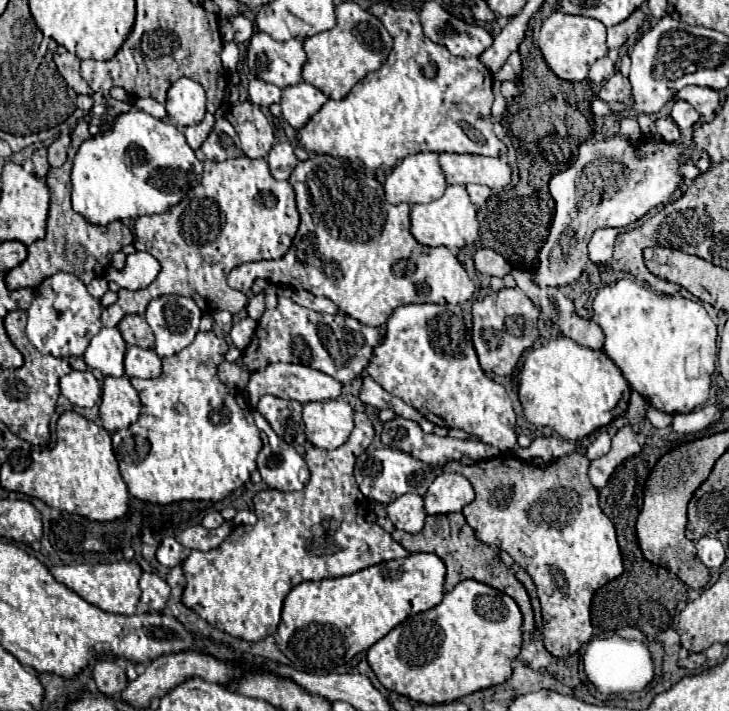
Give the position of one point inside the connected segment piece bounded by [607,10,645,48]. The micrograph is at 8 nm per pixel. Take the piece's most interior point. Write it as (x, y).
(617, 35)

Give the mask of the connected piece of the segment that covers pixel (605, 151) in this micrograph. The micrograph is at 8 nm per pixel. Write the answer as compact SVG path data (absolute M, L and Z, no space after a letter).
M613 134L607 140L585 140L579 146L579 156L573 166L559 172L549 182L549 192L555 200L555 216L547 242L539 252L537 271L530 272L535 283L562 287L575 282L589 264L587 244L591 234L599 228L625 230L641 220L653 208L663 206L681 186L683 176L679 168L693 162L695 146L681 142L667 142L655 136L641 136L635 142Z

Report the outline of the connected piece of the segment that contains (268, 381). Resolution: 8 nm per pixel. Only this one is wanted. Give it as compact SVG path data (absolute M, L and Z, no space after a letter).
M269 364L265 370L257 370L251 374L251 380L247 384L247 400L249 400L249 406L252 411L255 411L259 398L265 396L265 394L273 394L277 398L291 398L291 400L297 400L301 404L307 404L307 402L319 402L319 400L333 400L333 398L339 398L341 394L341 384L319 372L319 370L313 370L309 366L303 366L303 364Z

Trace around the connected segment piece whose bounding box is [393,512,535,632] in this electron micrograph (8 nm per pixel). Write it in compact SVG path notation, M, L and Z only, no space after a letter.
M461 512L451 514L441 514L441 516L427 516L425 520L425 528L417 534L409 534L409 532L403 532L403 530L395 530L393 532L393 538L411 554L417 554L417 552L435 552L447 566L447 580L445 580L445 590L453 590L453 586L461 580L477 580L477 582L483 582L487 586L493 586L505 594L509 594L521 608L523 612L523 628L527 632L533 632L535 630L535 620L533 620L533 608L531 608L531 600L529 600L529 594L525 590L525 586L515 578L515 574L501 562L501 558L497 556L497 552L481 542L477 536L475 536L475 530L465 522L465 518Z

